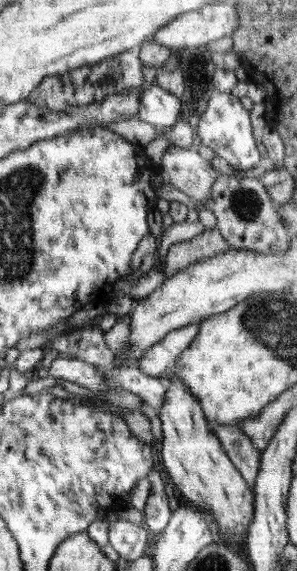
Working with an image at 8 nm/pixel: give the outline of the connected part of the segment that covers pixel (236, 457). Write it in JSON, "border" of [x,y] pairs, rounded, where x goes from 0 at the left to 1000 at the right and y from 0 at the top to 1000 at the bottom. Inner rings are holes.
{"border":[[[717,743],[768,799],[855,862],[862,839],[869,839],[869,828],[875,828],[886,790],[848,774],[842,764],[818,755],[808,744]]]}

